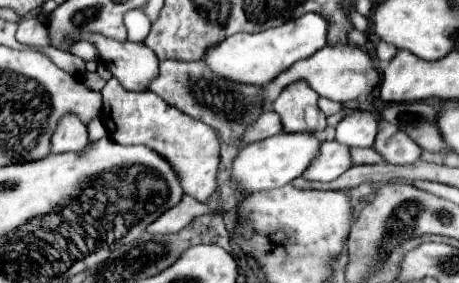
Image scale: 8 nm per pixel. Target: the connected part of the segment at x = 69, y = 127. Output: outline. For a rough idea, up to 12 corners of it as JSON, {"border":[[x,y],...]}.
{"border":[[76,115],[58,123],[52,153],[82,151],[88,131]]}

